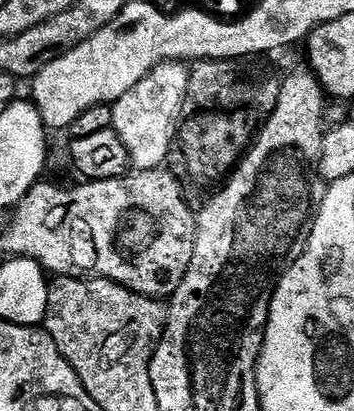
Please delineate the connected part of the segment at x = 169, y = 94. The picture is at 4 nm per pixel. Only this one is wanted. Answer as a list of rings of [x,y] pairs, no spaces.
[[[168,62],[159,64],[150,72],[145,78],[141,78],[141,82],[137,82],[137,86],[133,86],[133,90],[129,90],[122,98],[116,100],[111,110],[111,127],[114,128],[115,133],[119,136],[119,141],[125,146],[130,163],[136,169],[142,170],[144,168],[162,168],[168,163],[169,157],[173,151],[171,143],[175,140],[175,124],[177,128],[177,121],[180,119],[183,110],[183,99],[187,96],[187,81],[189,79],[189,68],[183,62]]]

